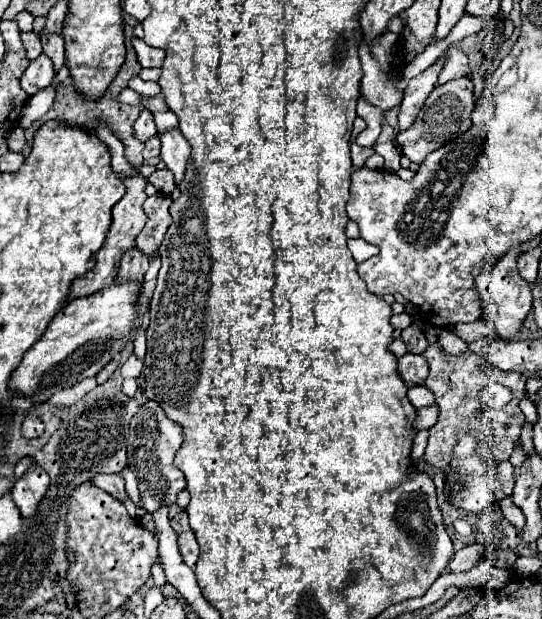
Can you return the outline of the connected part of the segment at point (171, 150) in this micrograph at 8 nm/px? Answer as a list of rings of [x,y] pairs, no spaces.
[[[178,129],[158,133],[158,137],[162,143],[160,157],[166,163],[166,167],[174,173],[176,183],[180,183],[182,175],[186,171],[186,161],[190,157],[190,143],[184,139],[184,135]]]

